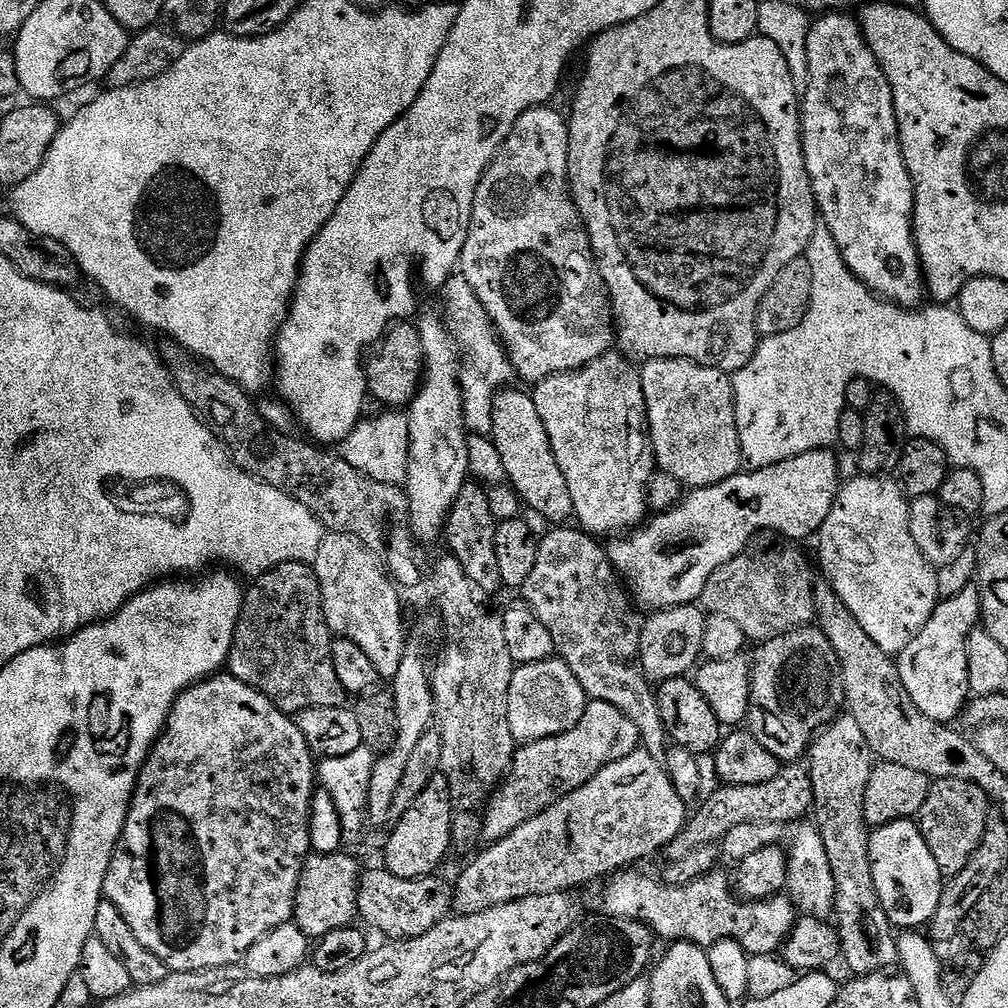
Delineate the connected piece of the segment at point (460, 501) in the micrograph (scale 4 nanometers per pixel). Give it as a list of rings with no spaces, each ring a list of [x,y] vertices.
[[[469,482],[462,486],[458,498],[454,498],[454,506],[444,525],[446,540],[448,536],[447,551],[460,563],[472,587],[481,593],[501,591],[502,588],[502,574],[498,574],[498,554],[494,554],[497,523],[490,510],[488,492],[479,483]]]

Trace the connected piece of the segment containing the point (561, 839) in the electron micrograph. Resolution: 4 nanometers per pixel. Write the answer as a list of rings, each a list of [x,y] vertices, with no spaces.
[[[645,750],[631,752],[626,758],[603,768],[590,782],[586,782],[586,786],[574,790],[542,814],[530,818],[530,822],[518,826],[518,830],[506,838],[496,844],[488,844],[485,852],[474,857],[465,866],[464,873],[454,880],[455,911],[461,916],[469,916],[527,896],[568,892],[591,880],[603,881],[662,851],[675,836],[677,839],[683,833],[689,816],[689,805],[678,796],[667,768],[654,762]]]

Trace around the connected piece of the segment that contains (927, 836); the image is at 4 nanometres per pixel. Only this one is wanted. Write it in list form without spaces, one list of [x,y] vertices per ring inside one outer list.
[[[938,780],[933,783],[920,811],[918,823],[922,838],[926,846],[930,846],[941,872],[956,877],[979,850],[990,817],[988,808],[988,793],[972,781]]]

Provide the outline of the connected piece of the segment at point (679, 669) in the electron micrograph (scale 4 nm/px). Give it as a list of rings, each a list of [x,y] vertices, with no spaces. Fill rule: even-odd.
[[[680,604],[677,608],[653,611],[649,616],[652,617],[643,621],[641,630],[639,665],[644,675],[652,682],[687,677],[702,660],[705,613],[692,604]]]

